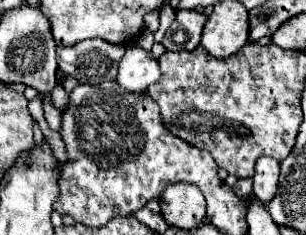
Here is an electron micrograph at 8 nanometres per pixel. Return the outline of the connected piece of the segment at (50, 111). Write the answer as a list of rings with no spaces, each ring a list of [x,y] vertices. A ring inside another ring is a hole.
[[[49,94],[43,96],[43,110],[45,110],[45,120],[47,120],[49,128],[55,130],[55,132],[59,132],[59,116],[61,116],[61,110],[53,106]]]

